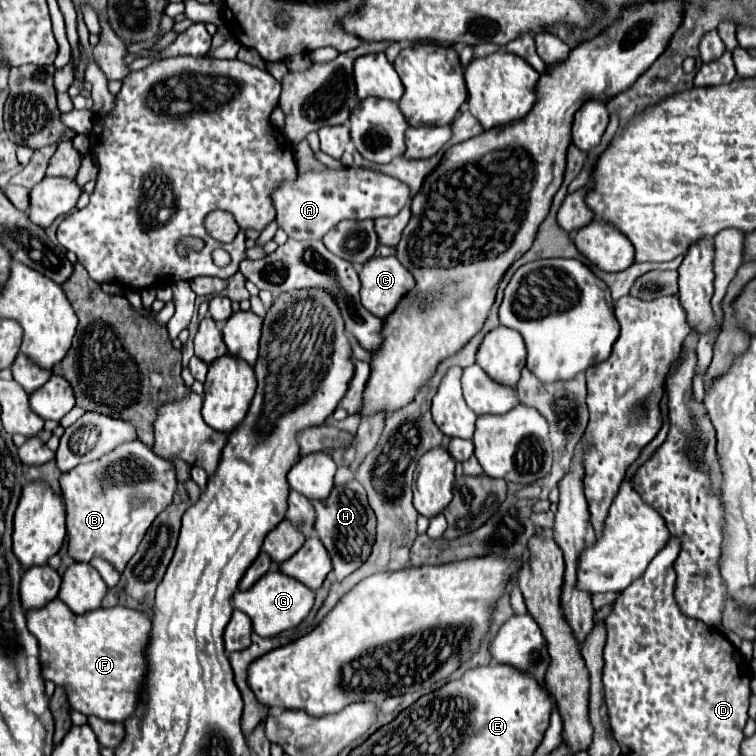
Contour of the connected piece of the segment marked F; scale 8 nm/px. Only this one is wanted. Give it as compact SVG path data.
M59 598L27 612L27 628L39 642L41 676L61 686L73 710L123 722L135 712L145 678L145 646L151 620L139 610L113 606L75 614Z

